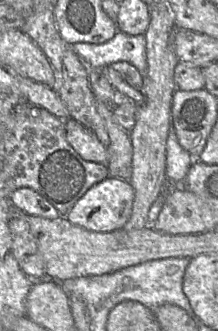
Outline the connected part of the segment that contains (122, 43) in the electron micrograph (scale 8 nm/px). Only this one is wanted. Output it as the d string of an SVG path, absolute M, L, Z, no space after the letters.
M122 31L102 44L78 42L70 45L88 68L102 68L115 62L128 62L144 77L147 72L145 34L129 35Z

